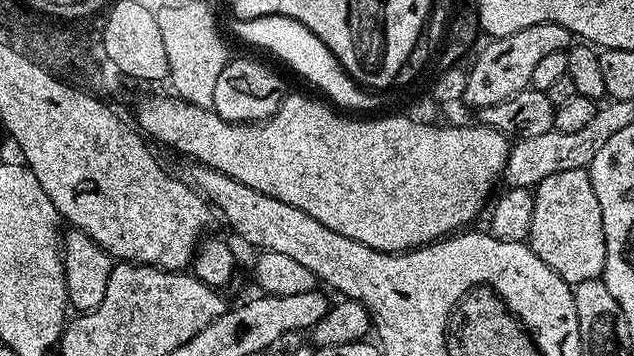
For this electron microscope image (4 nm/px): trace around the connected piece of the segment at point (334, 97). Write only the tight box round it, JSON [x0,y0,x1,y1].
[231,16,379,114]

